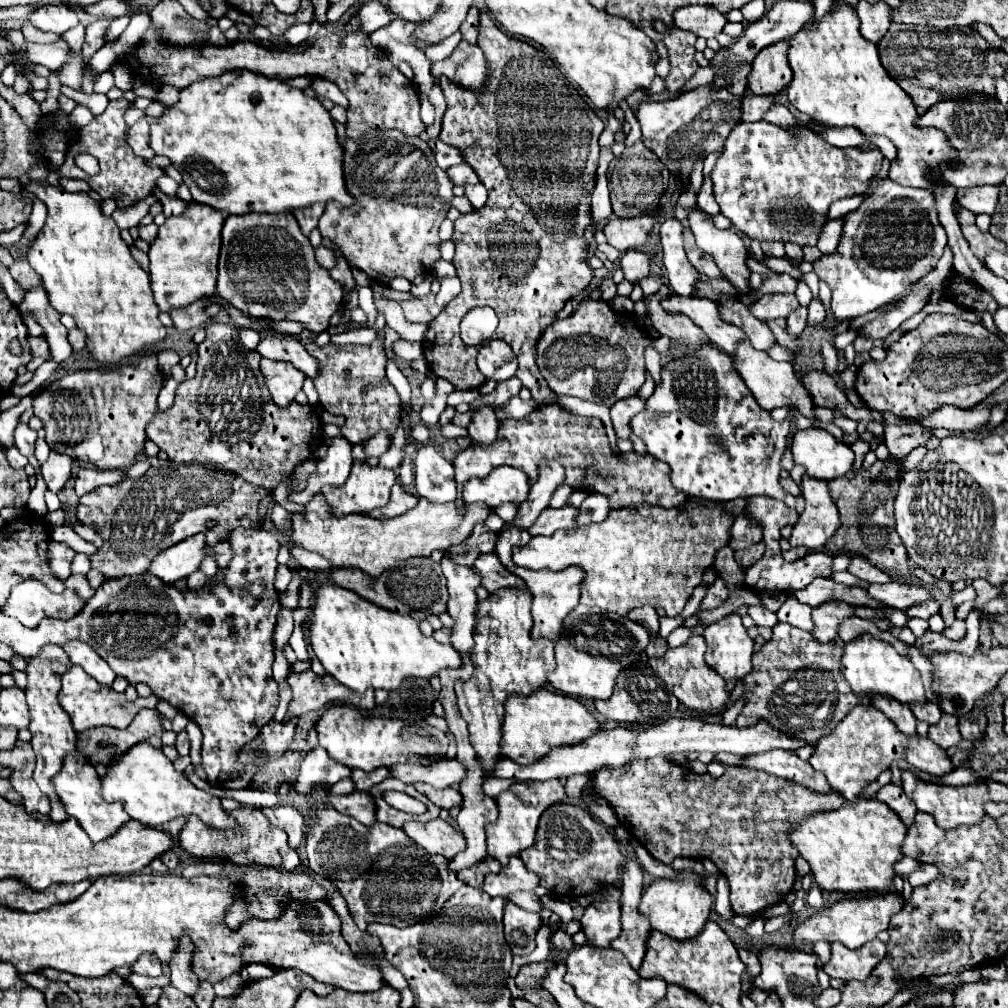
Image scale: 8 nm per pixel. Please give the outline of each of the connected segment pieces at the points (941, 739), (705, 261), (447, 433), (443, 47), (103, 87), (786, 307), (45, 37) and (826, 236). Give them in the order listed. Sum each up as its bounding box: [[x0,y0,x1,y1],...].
[[928,714,960,750],[684,230,720,278],[441,423,468,439],[428,32,462,60],[94,70,114,94],[750,294,800,320],[20,20,56,42],[818,218,842,254]]

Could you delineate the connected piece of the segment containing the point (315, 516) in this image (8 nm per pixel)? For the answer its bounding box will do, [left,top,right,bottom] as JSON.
[292,494,492,578]

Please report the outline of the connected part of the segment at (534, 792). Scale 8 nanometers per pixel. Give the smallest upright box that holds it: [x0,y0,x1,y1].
[486,780,566,866]

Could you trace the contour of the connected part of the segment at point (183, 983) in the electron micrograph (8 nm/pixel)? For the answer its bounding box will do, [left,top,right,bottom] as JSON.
[170,940,200,996]

